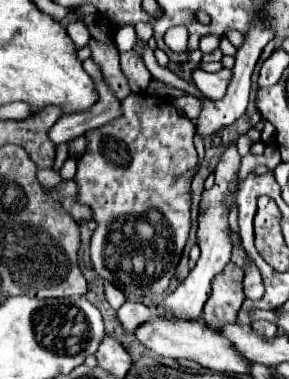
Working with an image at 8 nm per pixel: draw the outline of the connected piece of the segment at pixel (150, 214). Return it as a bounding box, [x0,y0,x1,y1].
[74,95,198,297]

